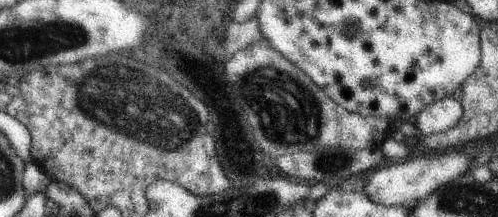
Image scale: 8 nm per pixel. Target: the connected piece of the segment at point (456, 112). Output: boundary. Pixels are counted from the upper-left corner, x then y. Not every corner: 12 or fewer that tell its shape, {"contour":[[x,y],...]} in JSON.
{"contour":[[449,96],[422,109],[415,128],[424,136],[454,129],[462,103]]}

